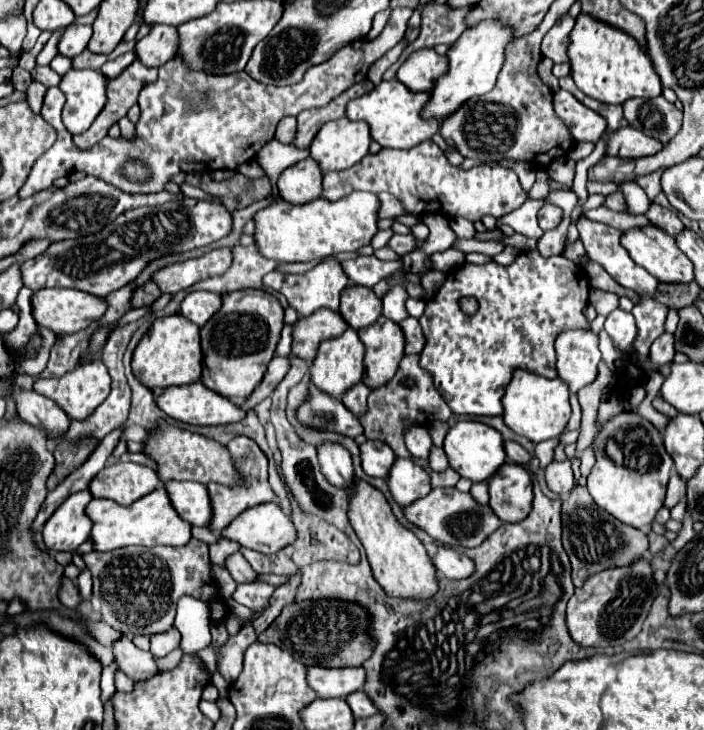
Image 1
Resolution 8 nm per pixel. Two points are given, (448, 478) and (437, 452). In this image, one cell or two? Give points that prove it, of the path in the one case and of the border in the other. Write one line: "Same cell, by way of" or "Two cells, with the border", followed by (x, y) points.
Two cells, with the border (429, 465), (434, 471), (437, 472), (445, 471), (450, 467)

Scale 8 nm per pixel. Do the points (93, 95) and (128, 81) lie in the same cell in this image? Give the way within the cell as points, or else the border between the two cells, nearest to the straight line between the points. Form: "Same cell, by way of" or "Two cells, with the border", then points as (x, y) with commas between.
Two cells, with the border (73, 135), (87, 131), (94, 122), (94, 119), (104, 108), (104, 105), (106, 105), (109, 80)

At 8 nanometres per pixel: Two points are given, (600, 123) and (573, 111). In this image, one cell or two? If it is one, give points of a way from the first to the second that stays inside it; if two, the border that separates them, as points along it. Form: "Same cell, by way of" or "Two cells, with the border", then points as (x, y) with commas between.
Same cell, by way of (586, 121)

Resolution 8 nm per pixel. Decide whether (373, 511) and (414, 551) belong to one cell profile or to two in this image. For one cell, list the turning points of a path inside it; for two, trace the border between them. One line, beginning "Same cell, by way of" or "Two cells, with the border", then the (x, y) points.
Same cell, by way of (388, 531)

